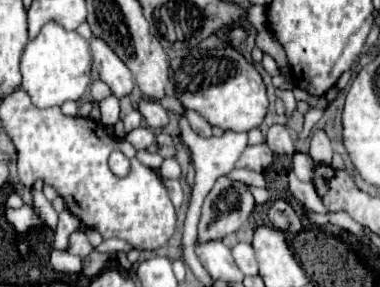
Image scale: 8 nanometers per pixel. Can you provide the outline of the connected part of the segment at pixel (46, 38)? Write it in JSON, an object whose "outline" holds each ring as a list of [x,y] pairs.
{"outline":[[[46,23],[38,37],[28,41],[22,53],[22,89],[40,109],[62,105],[64,101],[78,101],[90,85],[90,45],[76,31],[66,31],[58,23]]]}

